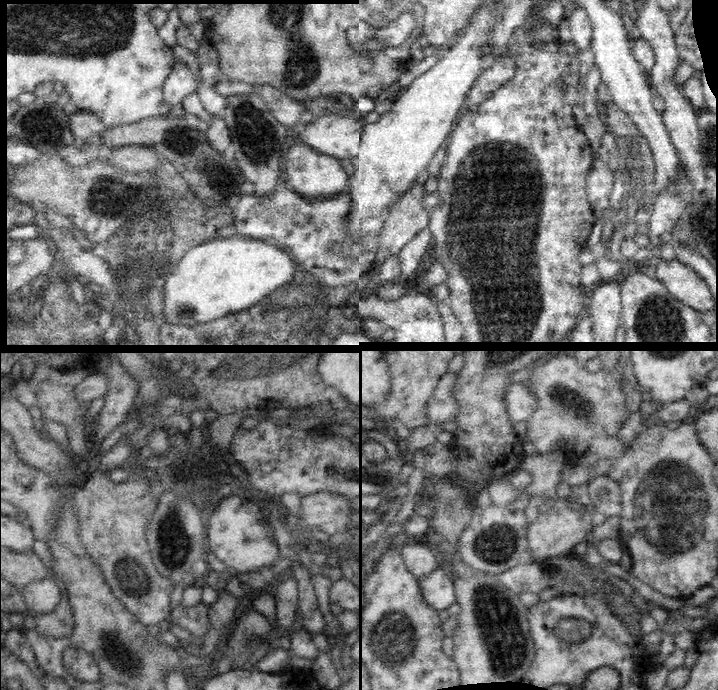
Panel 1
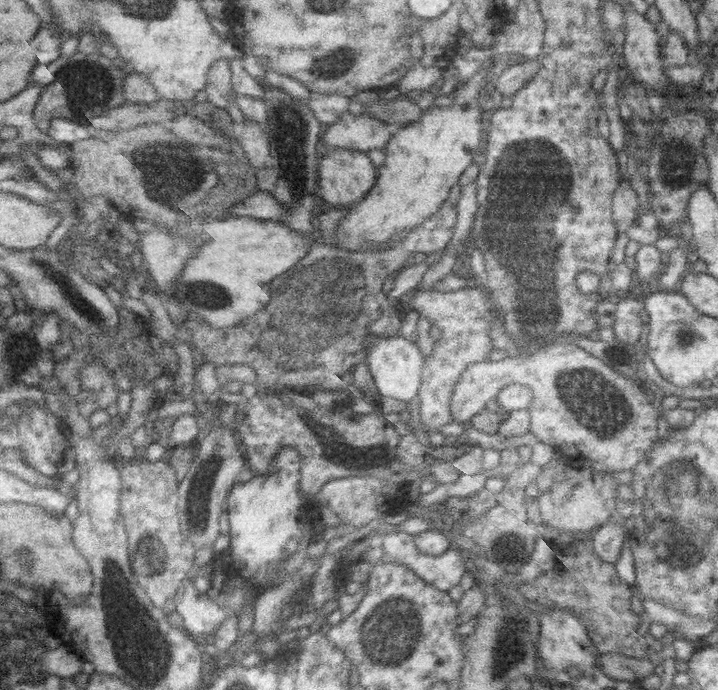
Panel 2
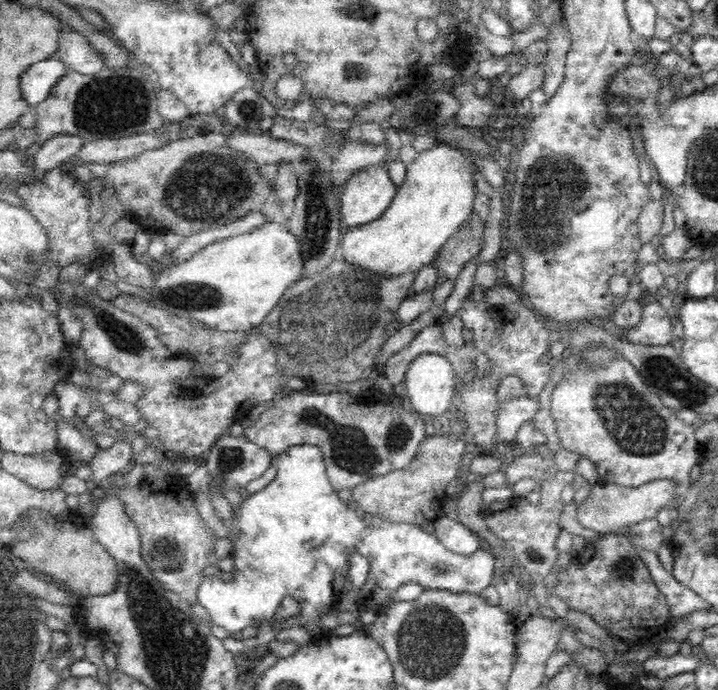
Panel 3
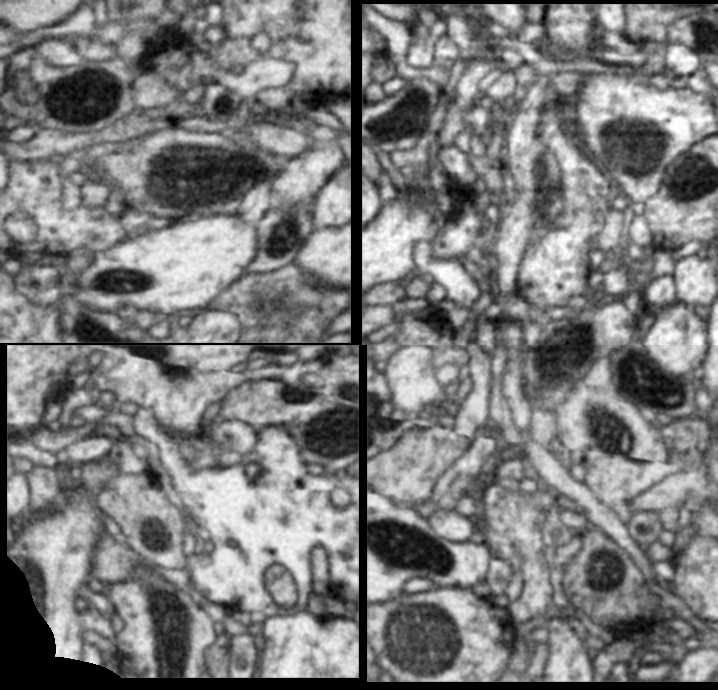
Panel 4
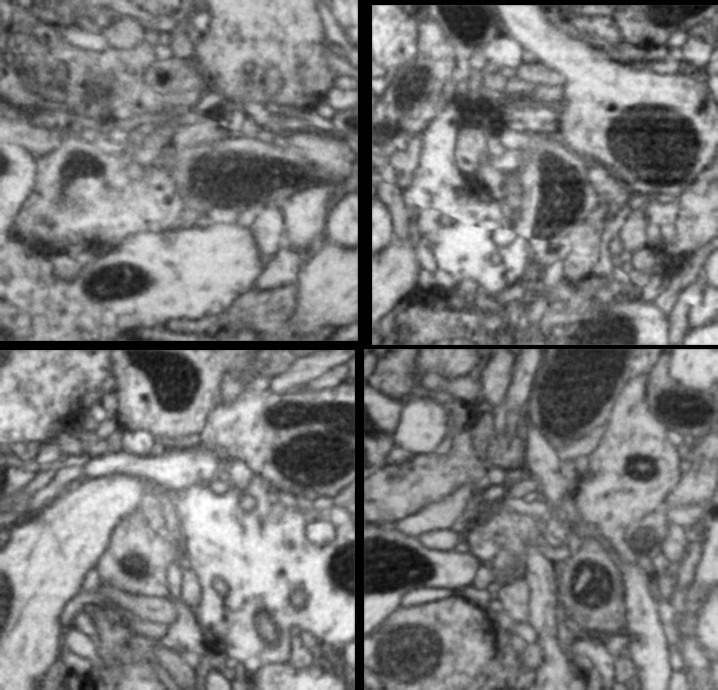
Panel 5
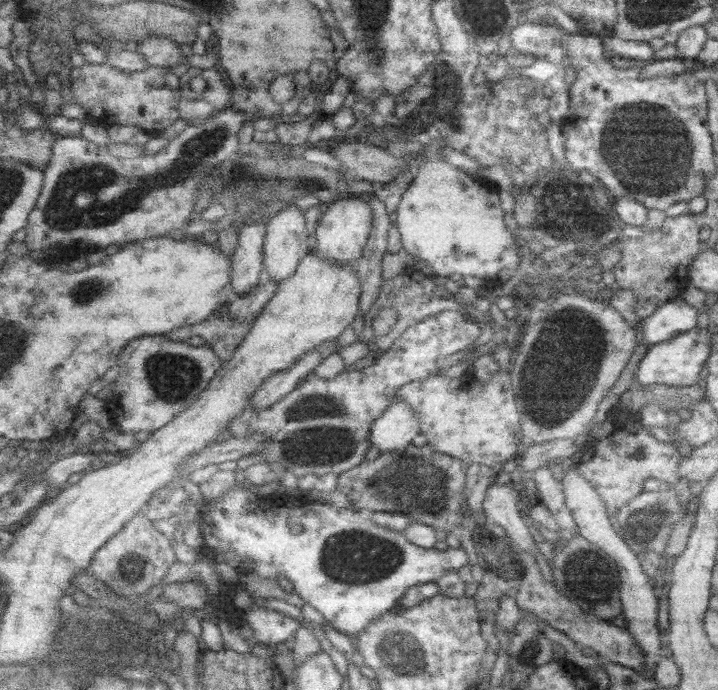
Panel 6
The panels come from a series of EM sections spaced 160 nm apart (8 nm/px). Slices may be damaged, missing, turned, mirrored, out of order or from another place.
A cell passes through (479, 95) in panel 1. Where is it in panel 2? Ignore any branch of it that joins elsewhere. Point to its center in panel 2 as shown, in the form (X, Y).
(514, 79)

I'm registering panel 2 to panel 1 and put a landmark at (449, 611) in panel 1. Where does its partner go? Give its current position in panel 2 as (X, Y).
(453, 600)

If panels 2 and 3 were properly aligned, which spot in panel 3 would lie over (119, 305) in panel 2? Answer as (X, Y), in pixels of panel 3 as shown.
(134, 317)

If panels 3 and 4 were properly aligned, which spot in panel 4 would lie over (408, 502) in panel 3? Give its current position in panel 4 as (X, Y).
(400, 486)

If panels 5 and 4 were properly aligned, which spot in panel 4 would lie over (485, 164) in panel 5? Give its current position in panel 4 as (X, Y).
(484, 167)

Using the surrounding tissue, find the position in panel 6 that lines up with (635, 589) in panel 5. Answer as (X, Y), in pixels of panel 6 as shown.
(627, 575)

